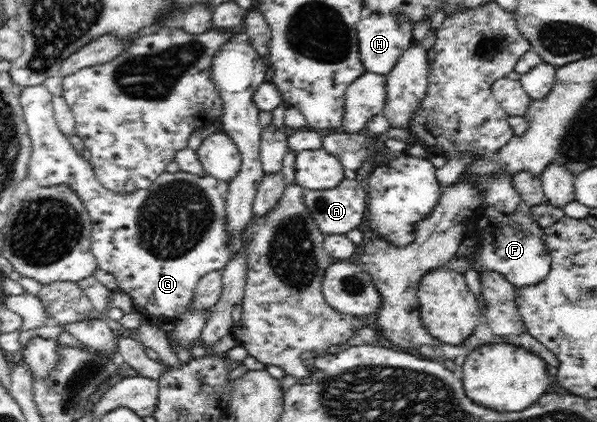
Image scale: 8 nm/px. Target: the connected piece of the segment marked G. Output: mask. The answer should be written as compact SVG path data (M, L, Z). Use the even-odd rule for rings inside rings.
M45 85L27 86L21 90L19 100L32 148L26 174L39 186L67 185L83 201L91 219L91 252L97 259L98 268L115 277L118 290L133 299L135 311L146 321L159 324L165 318L176 320L189 311L199 279L213 270L222 271L232 257L226 212L229 181L213 175L196 175L189 171L165 171L147 189L135 190L131 194L116 194L103 188L89 161L76 153L66 134L59 130L52 95Z

